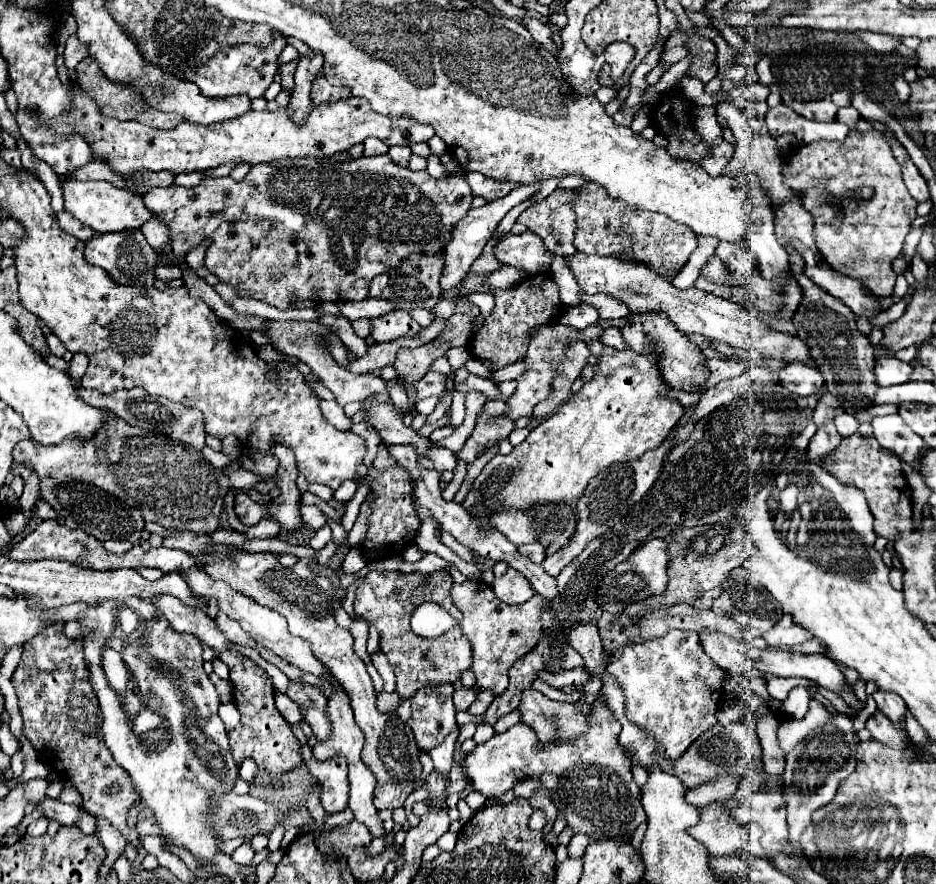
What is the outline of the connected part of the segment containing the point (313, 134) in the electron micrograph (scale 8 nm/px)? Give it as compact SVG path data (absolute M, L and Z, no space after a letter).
M73 87L73 93L75 113L71 113L67 121L59 121L59 131L71 133L71 129L75 129L75 133L83 137L91 133L91 141L95 141L95 149L91 149L93 157L95 153L99 153L99 157L107 157L109 167L125 177L139 171L171 171L173 175L195 173L223 163L237 163L241 159L257 165L285 157L325 157L337 151L347 151L351 145L363 143L367 137L379 137L389 147L409 147L419 141L429 141L435 135L429 125L421 125L405 117L383 117L375 113L361 97L311 105L309 115L301 125L291 121L293 113L289 113L289 107L279 107L277 111L247 111L237 119L207 127L183 121L175 129L161 131L139 121L119 121L115 117L107 117L101 107L93 99L83 97L79 89Z

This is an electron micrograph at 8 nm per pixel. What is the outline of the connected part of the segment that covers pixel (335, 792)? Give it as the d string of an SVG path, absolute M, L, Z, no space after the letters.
M303 745L301 753L321 783L321 805L329 813L343 811L347 807L347 765L343 765L343 761L317 761L309 745Z

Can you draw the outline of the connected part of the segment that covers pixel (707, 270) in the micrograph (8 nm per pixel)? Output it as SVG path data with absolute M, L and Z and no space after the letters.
M713 255L713 257L709 257L707 265L701 269L701 275L703 275L705 279L709 279L709 281L717 283L719 287L725 287L725 285L727 285L727 277L729 277L729 273L727 273L725 265L723 265L715 255Z

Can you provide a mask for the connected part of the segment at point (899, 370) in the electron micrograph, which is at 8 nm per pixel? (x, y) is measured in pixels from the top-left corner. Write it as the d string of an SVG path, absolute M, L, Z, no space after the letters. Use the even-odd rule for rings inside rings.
M879 355L875 361L875 375L881 387L905 383L909 381L911 373L913 373L913 365L899 361L895 355Z

